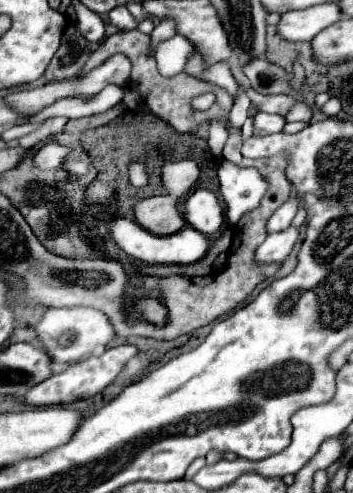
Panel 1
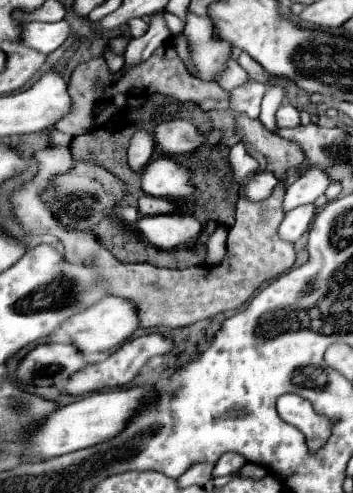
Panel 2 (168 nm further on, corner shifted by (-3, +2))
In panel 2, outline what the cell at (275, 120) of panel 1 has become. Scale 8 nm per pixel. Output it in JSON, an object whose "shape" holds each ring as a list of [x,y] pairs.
{"shape":[[[283,105],[277,111],[277,125],[279,127],[297,127],[299,121],[299,111],[293,105]]]}

